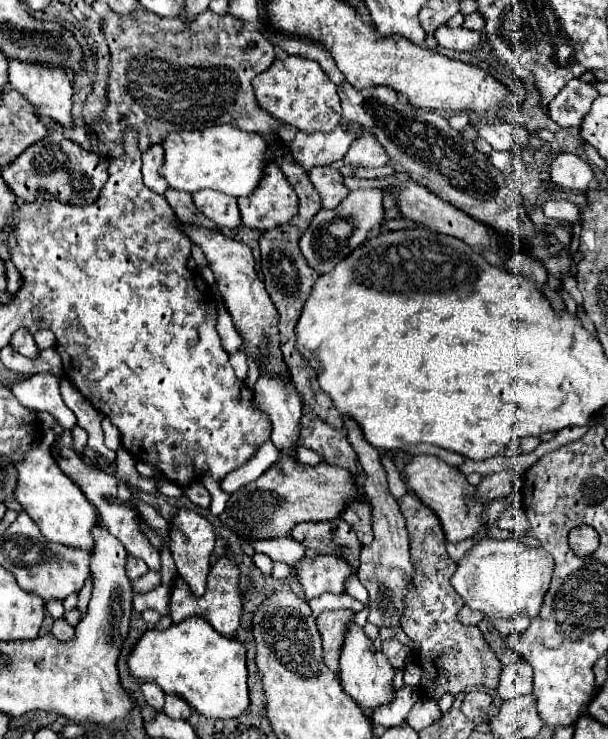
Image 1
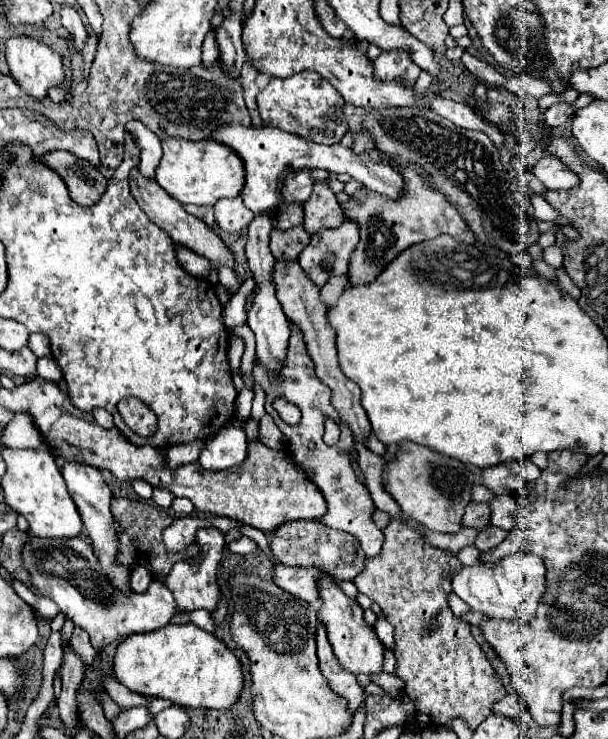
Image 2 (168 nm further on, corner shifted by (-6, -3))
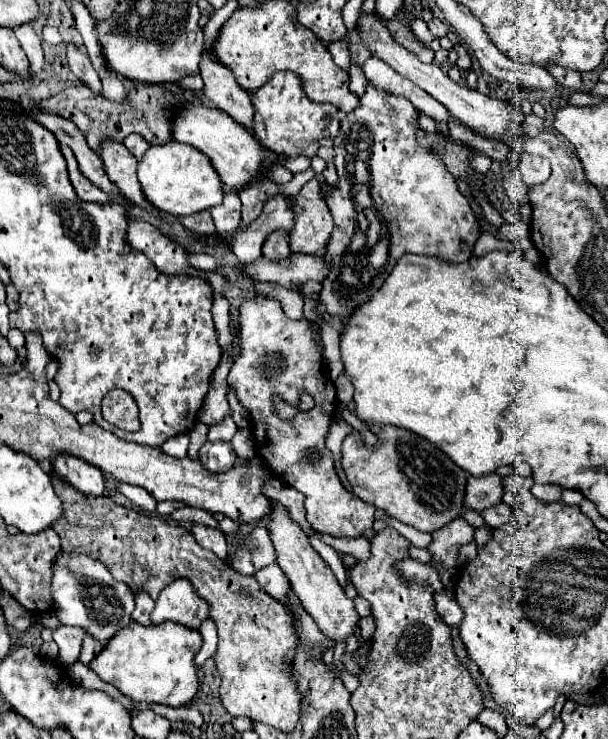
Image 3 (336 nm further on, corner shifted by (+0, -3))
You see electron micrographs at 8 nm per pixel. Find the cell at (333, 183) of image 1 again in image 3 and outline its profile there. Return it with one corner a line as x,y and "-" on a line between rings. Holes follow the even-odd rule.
309,181
295,197
295,227
291,231
291,251
321,253
333,231
331,213
319,197
319,181

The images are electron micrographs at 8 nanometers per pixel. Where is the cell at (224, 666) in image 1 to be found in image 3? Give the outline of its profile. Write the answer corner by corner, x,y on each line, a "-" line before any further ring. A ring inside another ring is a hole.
131,623
117,633
105,649
89,663
89,667
105,681
115,685
123,695
135,703
163,703
169,707
187,705
199,691
199,669
193,665
203,637
197,629
183,629
183,625
161,623
143,627

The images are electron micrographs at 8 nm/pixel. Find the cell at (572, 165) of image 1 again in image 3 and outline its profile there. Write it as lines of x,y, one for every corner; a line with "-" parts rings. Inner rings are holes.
521,153
519,155
519,165
517,165
519,173
521,173
521,179
527,183
527,185
539,185
539,183
545,183
547,181
547,175
549,175
549,165
547,165
547,159
543,157
535,157
535,155
529,155
529,153

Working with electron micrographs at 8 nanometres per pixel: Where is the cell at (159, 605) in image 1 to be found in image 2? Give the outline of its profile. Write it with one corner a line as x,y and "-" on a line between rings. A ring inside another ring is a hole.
31,537
21,557
25,557
25,569
33,573
33,585
37,585
41,595
53,599
67,619
87,631
91,645
97,651
115,641
123,641
127,635
161,629
173,615
173,595
163,587
163,583
151,581
145,593
121,593
111,585
111,581
107,581
91,545
81,537

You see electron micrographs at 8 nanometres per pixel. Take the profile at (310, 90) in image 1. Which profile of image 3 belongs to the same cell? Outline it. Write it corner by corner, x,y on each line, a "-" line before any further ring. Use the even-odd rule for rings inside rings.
275,73
259,91
255,91
253,107
253,131
257,139
277,155
315,157
319,147
331,147
333,139
339,135
341,125
335,105
311,101
303,93
303,81
299,81
295,73

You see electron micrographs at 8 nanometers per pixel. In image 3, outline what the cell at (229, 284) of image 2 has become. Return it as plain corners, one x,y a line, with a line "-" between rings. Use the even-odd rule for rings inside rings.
191,253
189,261
191,261
191,265
195,265
197,269
203,269
203,271
213,271
217,265
215,257
209,253

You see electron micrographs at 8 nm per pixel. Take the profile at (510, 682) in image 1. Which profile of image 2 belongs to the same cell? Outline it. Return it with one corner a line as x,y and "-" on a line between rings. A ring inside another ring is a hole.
511,693
511,695
503,697
501,701
497,701
497,703
493,705
493,713
501,715
501,717
517,719
521,711
523,711
523,707
521,707
521,703
517,701
517,693

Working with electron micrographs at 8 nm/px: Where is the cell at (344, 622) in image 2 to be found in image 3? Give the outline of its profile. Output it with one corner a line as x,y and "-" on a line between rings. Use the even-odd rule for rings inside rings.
273,503
273,511
267,519
267,529
271,533
271,541
277,551
277,565
289,577
291,589
299,597
303,609
311,613
321,633
327,633
327,637
331,637
333,643
345,643
349,637
355,635
359,615
355,611
353,601
345,595
343,587
335,579
331,567
319,557
319,553
311,547
309,537
303,533
303,529
295,521
289,519
287,511
279,503

